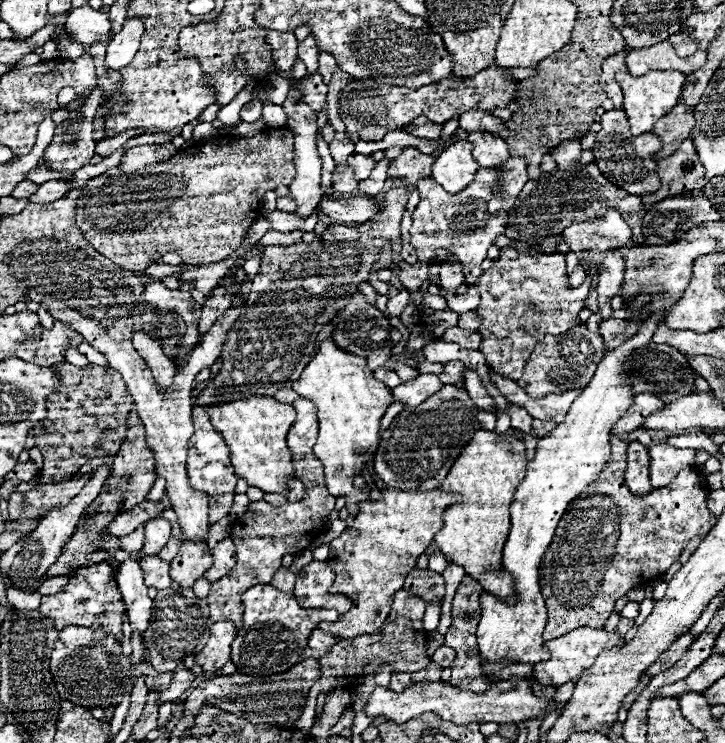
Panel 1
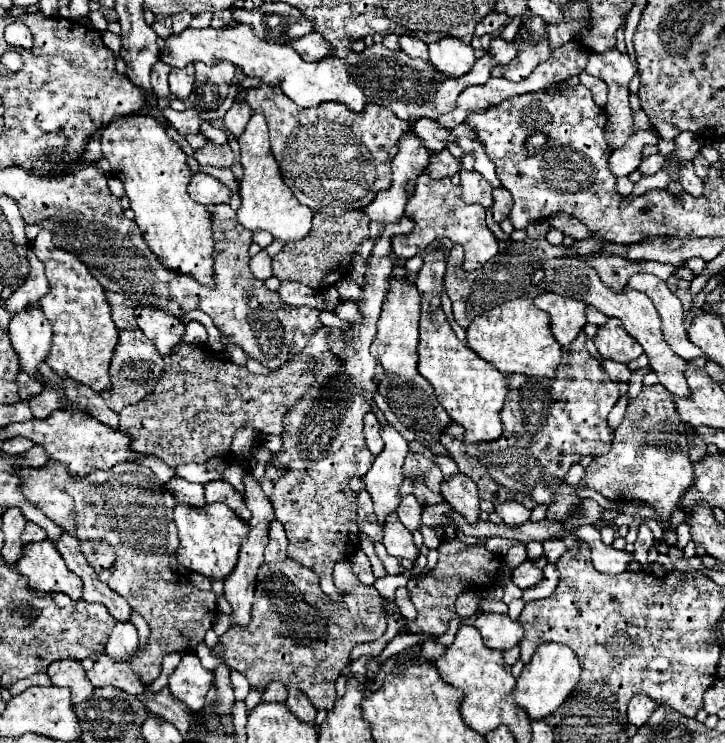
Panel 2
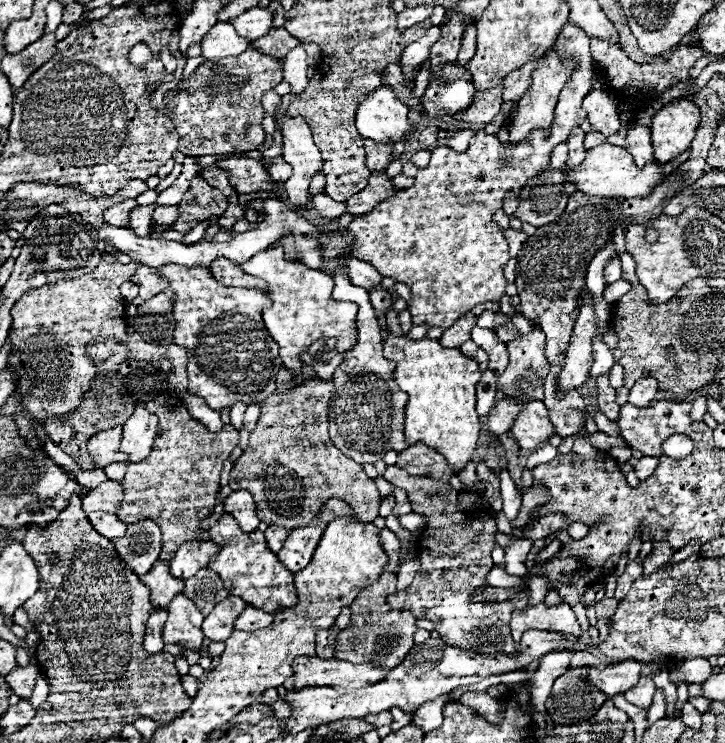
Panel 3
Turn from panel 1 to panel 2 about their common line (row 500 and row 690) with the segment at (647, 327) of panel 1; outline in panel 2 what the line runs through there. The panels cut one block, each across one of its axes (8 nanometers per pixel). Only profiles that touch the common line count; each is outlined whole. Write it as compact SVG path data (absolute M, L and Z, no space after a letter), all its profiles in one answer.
M556 642L542 644L540 648L536 648L532 660L524 666L522 674L516 680L516 686L514 686L516 706L522 708L532 720L542 720L542 718L550 716L578 684L580 670L582 670L582 666L580 666L576 654L568 646L562 646Z

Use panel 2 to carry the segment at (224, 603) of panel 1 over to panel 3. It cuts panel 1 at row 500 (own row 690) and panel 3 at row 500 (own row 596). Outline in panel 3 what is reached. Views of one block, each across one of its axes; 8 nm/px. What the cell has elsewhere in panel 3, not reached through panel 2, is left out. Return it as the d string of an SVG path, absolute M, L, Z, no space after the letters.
M318 376L308 378L302 386L286 390L284 394L270 394L260 404L260 418L256 430L250 432L250 448L238 458L230 472L232 490L248 490L254 496L258 518L266 524L284 526L286 530L304 528L330 498L340 498L352 506L362 522L372 522L378 516L380 496L374 486L374 480L368 478L358 462L348 462L350 458L340 454L332 442L328 442L328 400L332 394L332 381L320 380Z

